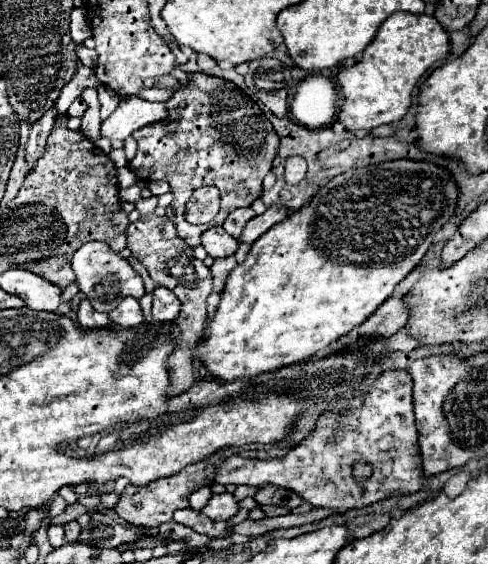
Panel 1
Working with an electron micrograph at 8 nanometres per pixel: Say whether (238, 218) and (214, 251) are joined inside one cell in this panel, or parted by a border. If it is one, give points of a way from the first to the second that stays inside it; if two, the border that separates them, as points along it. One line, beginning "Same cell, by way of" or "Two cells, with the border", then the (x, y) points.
Two cells, with the border (222, 226), (230, 235), (232, 235), (232, 237), (234, 237), (234, 239), (240, 240)

